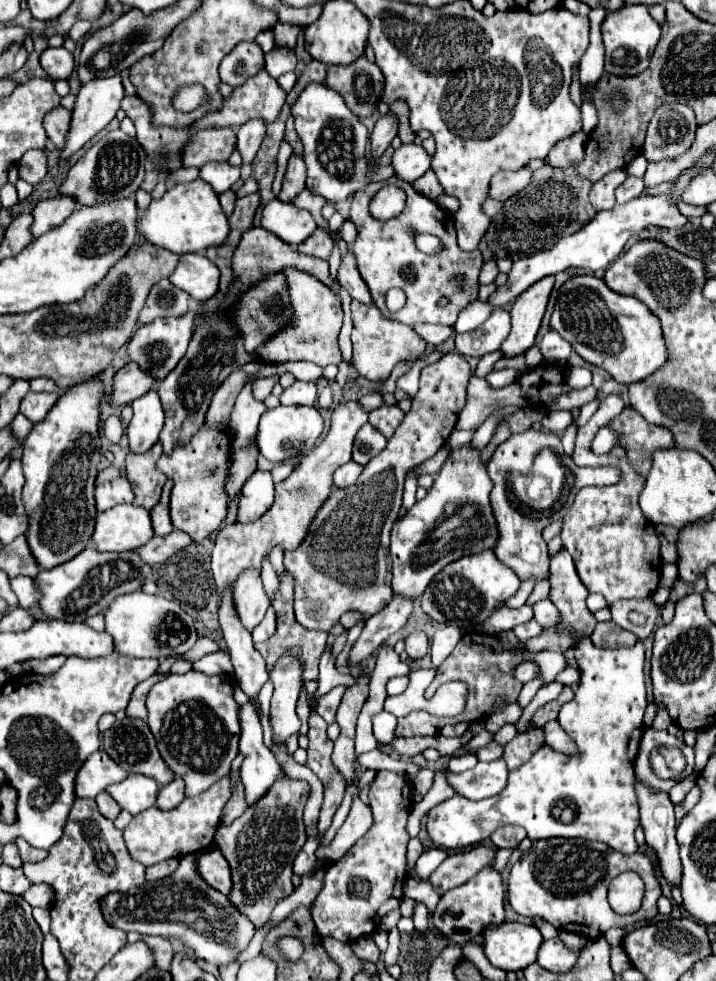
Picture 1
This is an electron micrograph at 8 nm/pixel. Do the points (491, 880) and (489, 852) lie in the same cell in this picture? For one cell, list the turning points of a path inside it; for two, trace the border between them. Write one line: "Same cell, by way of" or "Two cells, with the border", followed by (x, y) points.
Two cells, with the border (440, 896), (443, 896), (447, 891), (455, 887), (460, 887), (463, 883), (467, 883), (478, 872), (481, 872), (482, 868), (492, 866)

